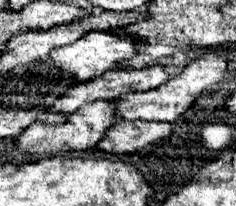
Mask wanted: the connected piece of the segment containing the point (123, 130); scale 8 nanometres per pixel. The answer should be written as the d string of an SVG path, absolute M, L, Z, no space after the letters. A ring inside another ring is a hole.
M115 120L107 130L105 138L97 144L103 152L113 154L131 154L147 144L153 144L161 138L167 138L173 132L173 124L165 122L145 122L145 120Z

